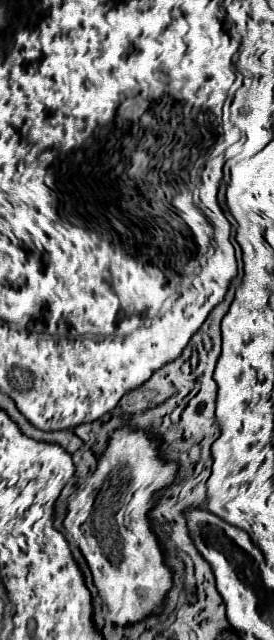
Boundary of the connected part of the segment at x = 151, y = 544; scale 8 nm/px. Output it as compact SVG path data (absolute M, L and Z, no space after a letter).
M117 430L111 434L109 448L99 458L97 472L69 498L69 512L63 524L87 558L93 582L107 604L107 618L115 624L157 614L172 587L171 572L161 568L165 562L159 542L149 528L147 512L153 506L151 498L155 492L171 484L175 472L173 462L159 460L157 442L149 434Z

